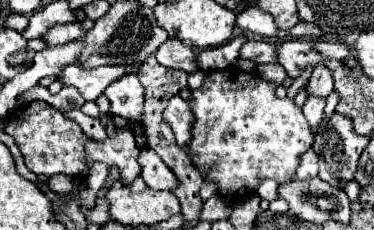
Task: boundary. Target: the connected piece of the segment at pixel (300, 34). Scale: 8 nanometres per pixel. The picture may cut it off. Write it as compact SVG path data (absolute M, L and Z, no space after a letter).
M298 22L290 32L288 32L292 38L326 38L326 40L332 40L334 36L326 36L322 32L318 32L318 28L314 28L314 24L306 24L306 22Z

